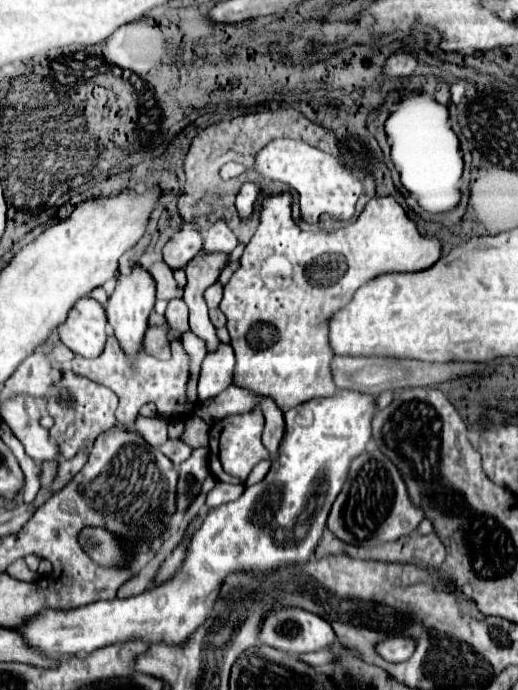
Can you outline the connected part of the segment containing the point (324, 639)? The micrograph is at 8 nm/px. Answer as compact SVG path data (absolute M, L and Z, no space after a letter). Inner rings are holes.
M277 609L263 619L259 643L271 645L275 649L281 649L281 651L287 651L293 655L303 655L303 653L313 653L313 651L331 647L335 643L335 633L333 633L331 625L315 613L301 611L301 609Z

